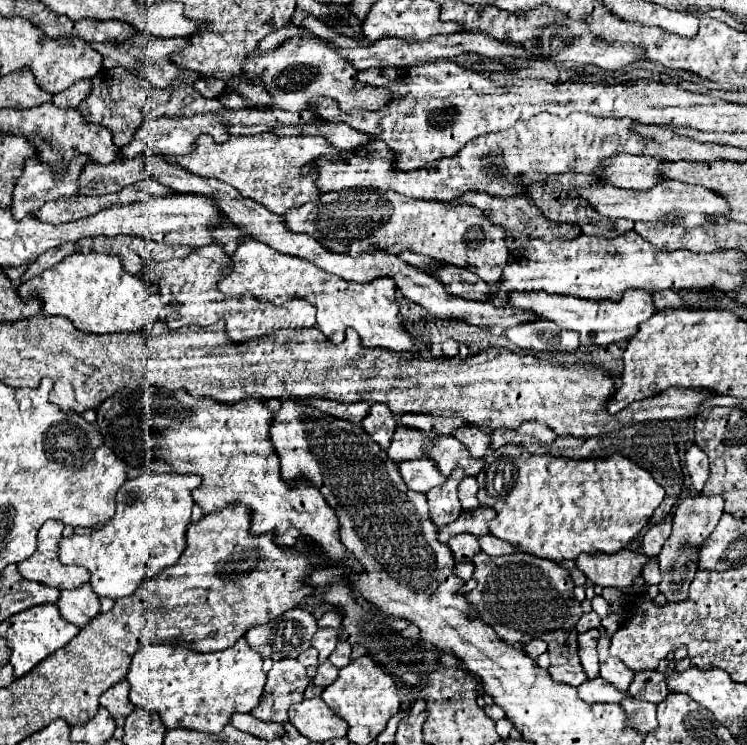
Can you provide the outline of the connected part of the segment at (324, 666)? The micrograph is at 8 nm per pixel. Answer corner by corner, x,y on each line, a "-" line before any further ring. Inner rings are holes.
327,659
323,661
319,667
317,667
317,675
315,675
315,685
321,685
321,687
327,687
329,683
333,683
333,679
337,679
337,673
339,669

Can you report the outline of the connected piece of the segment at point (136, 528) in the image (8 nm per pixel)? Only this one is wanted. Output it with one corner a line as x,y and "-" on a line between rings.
141,473
135,479
123,483
117,493
117,513
115,517
105,523
103,529
97,529
89,535
71,535
59,543
59,561
63,565
83,565
91,573
91,587
99,597
119,599
131,595
145,577
153,577
161,573
165,567
177,563
181,553
185,551
185,529
191,521
191,507
193,497
191,491
201,485
197,475
177,475
177,473

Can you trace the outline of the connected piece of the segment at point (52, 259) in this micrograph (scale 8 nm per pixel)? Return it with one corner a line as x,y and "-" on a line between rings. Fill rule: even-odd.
67,243
67,245
61,245
61,247
57,247
57,249
49,249
49,251
45,251
39,259
35,259
35,263
29,263
27,271
25,271
23,277
21,277
21,283
25,283
27,279
35,277
37,273
43,273
45,269
51,269
57,261
65,259
65,257
71,255
73,251
75,251
75,243

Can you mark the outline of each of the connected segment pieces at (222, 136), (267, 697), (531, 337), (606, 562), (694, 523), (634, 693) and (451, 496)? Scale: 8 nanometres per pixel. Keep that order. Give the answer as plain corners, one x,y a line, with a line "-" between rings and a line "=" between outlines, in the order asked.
207,113
207,115
195,115
195,117
189,117
189,119
177,119
177,117
159,117
159,119
153,119
153,121
145,121
133,141
125,147
119,149
119,157
123,159
133,159
135,155
141,155
141,153
159,153
159,155
187,155
187,151
191,149
191,143
201,135
201,133
207,133
213,137
215,143
223,143
229,139
229,133
225,131
225,127
221,125
221,117
219,115
213,115
213,113
=
281,659
273,663
267,673
267,685
261,695
259,707
251,711
253,717
261,721
287,721
287,709
303,701
303,693
309,685
305,675
305,665
297,659
=
539,319
537,323
525,323
521,327
511,327
505,331
517,347
529,351
549,351
549,353
569,353
579,349
579,335
569,329
561,329
553,321
=
619,551
617,555
579,555
577,569
601,587
613,587
623,595
631,593
631,585
641,575
647,557
635,551
=
699,495
699,497
689,497
685,499
673,513
673,533
665,541
657,561
661,569
661,583
659,591
665,595
667,603
679,603
685,601
689,595
689,583
693,581
693,575
697,571
697,555
701,543
713,533
713,527
719,523
723,515
723,505
725,501
719,495
=
647,671
647,673
635,673
635,679
629,687
629,695
635,699
645,699
653,703
661,703
669,691
665,683
665,675
659,671
=
455,469
441,487
435,487
427,493
431,519
437,527
449,525
461,515
463,509
461,509
461,503
457,497
457,489
459,489
459,483
463,481
463,477
465,477
465,473
461,469

